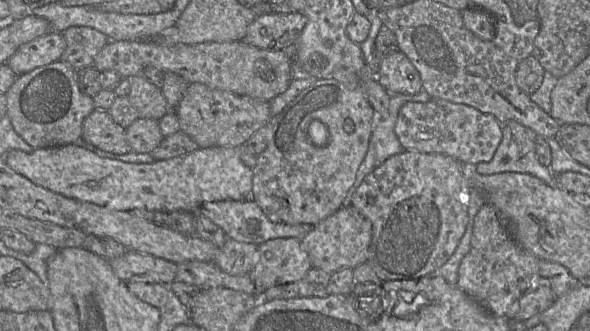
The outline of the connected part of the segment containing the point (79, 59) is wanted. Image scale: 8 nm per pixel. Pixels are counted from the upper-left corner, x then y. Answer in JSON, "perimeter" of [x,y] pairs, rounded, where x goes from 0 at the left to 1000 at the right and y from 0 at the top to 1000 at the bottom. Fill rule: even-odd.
{"perimeter":[[[124,79],[105,100],[112,145],[102,181],[125,211],[158,196],[161,169],[183,133],[183,112],[163,88]]]}

